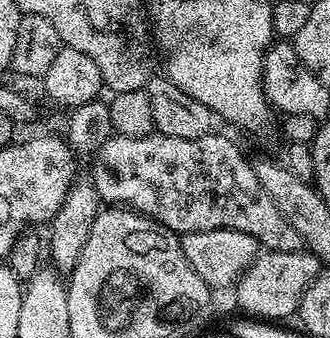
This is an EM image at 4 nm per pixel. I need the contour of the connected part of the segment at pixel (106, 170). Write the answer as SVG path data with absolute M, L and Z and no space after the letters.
M157 132L139 138L114 134L96 155L98 163L94 166L92 181L99 199L114 208L136 210L179 236L192 232L235 230L252 236L259 247L266 250L292 252L303 249L300 233L292 228L272 197L260 186L251 159L242 155L241 148L232 139L218 133L211 132L196 140L176 140L176 136L164 136Z

